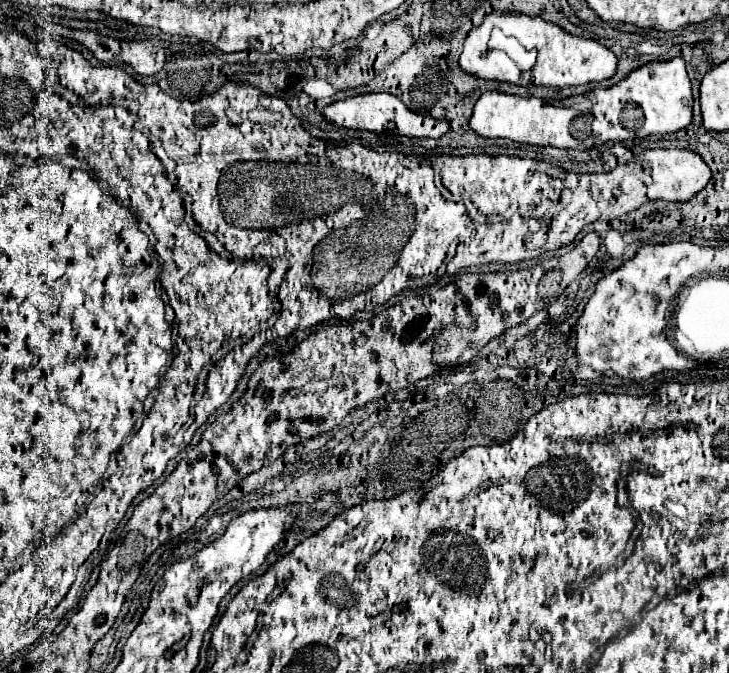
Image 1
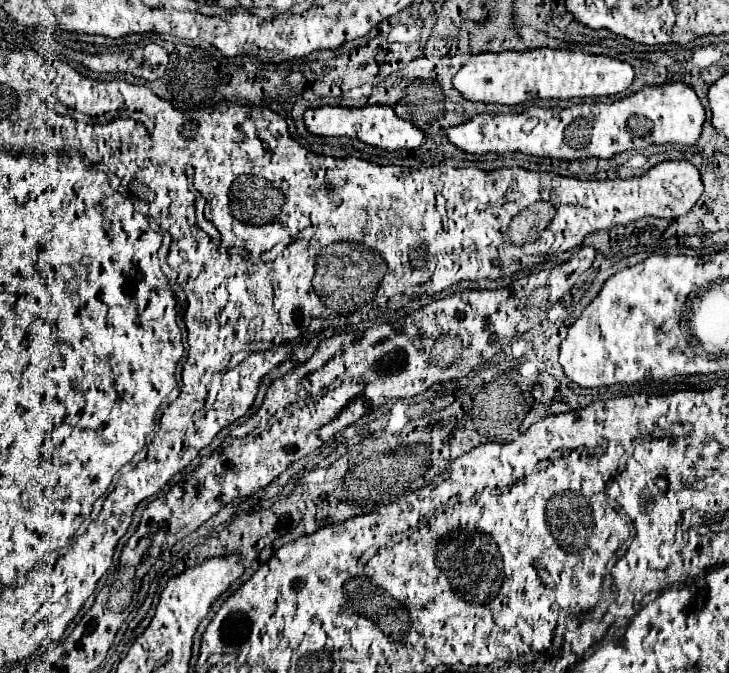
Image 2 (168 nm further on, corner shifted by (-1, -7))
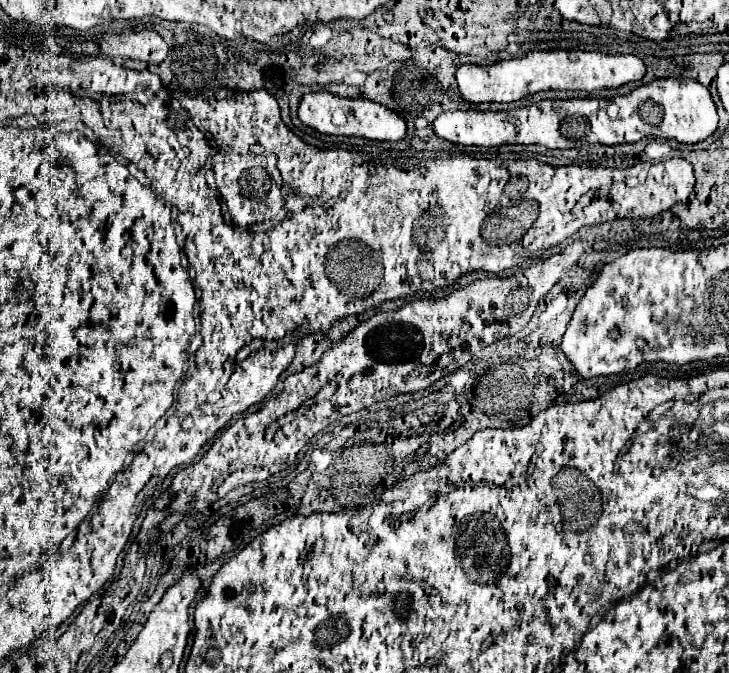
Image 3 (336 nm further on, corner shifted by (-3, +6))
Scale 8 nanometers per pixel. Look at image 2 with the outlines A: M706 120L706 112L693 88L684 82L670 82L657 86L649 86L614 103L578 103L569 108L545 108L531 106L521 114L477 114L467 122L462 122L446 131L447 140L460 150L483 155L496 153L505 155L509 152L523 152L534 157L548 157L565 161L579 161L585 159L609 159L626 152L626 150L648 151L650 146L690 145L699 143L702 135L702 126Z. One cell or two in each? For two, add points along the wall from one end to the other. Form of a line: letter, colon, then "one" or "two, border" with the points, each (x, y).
A: one

